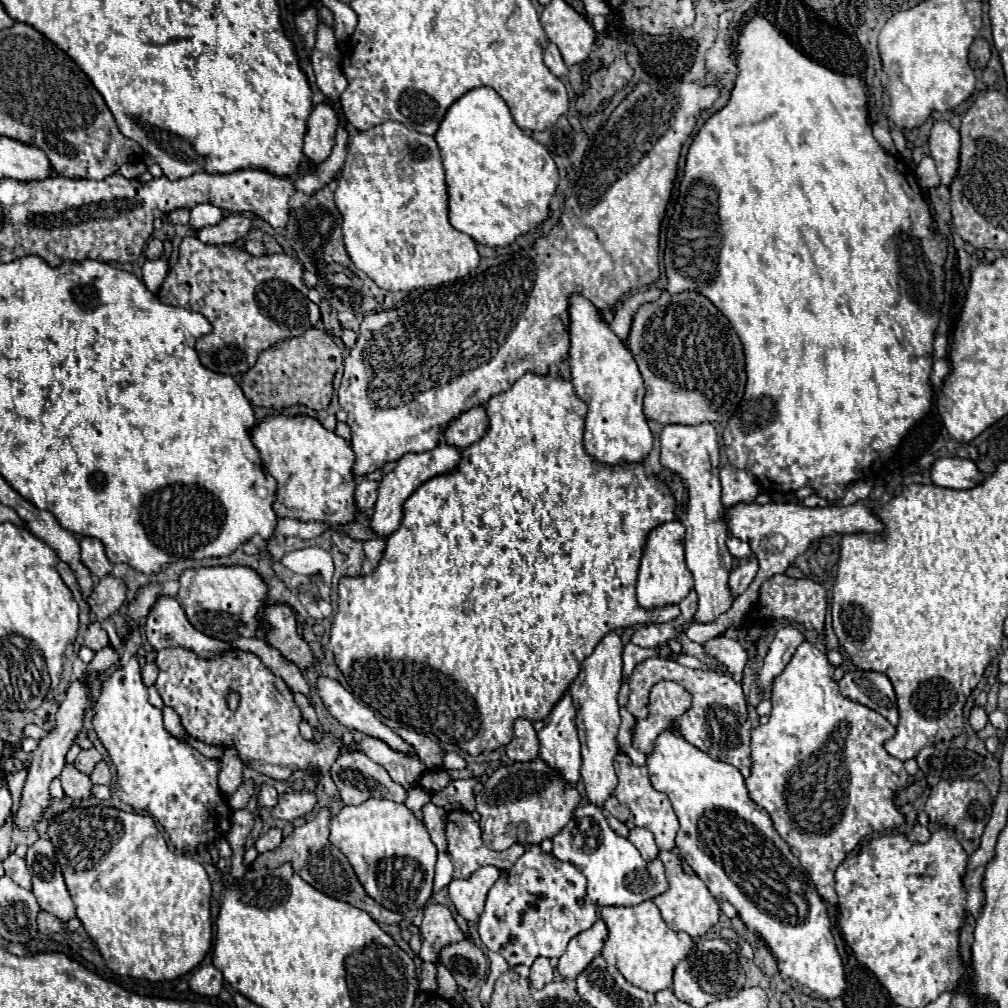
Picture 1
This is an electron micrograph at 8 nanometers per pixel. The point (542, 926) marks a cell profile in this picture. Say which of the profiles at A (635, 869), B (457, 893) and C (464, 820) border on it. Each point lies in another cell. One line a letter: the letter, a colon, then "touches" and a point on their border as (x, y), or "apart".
A: touches (581, 874)
B: touches (486, 898)
C: touches (515, 861)

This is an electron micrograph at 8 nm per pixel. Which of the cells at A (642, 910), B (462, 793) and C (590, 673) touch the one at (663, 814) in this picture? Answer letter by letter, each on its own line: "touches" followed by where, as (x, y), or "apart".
A: apart
B: apart
C: touches (615, 773)

